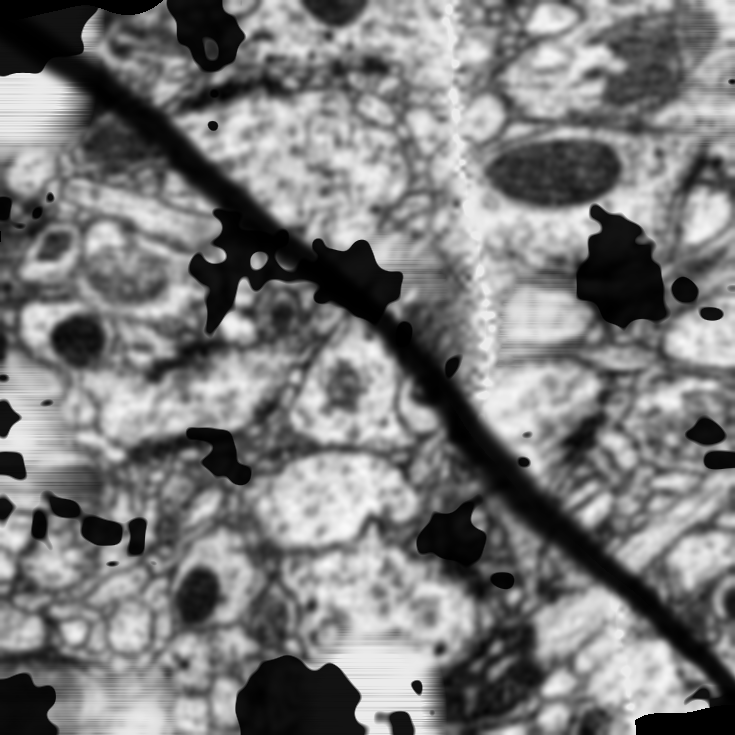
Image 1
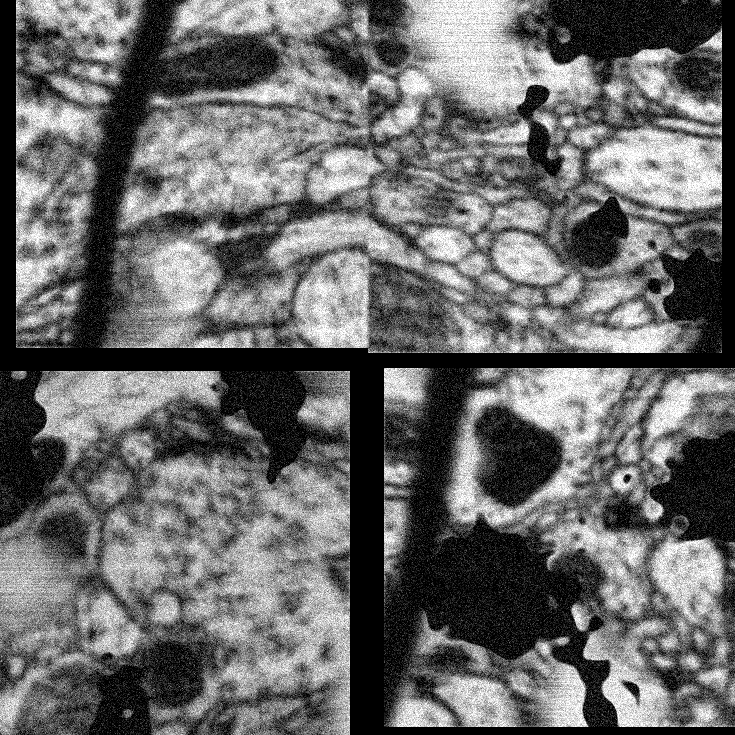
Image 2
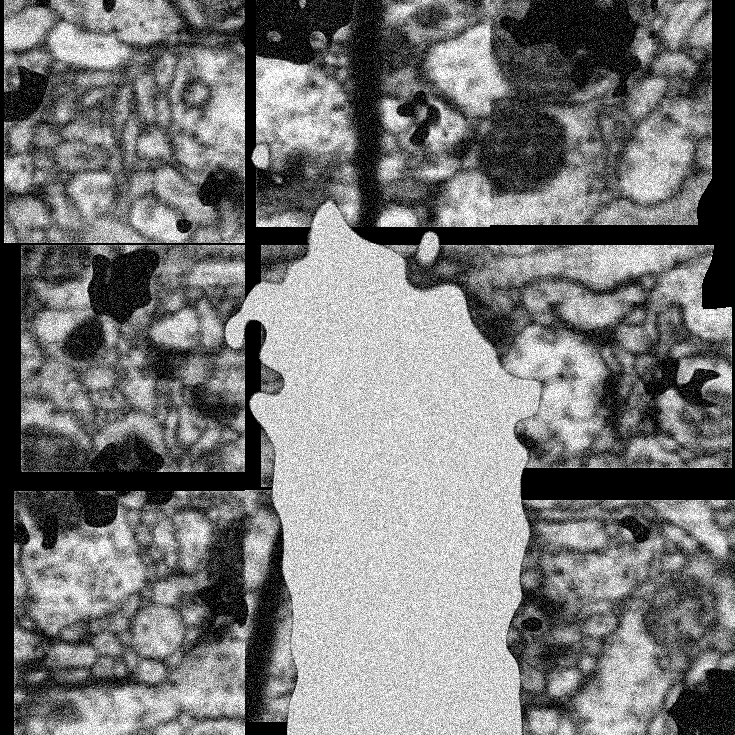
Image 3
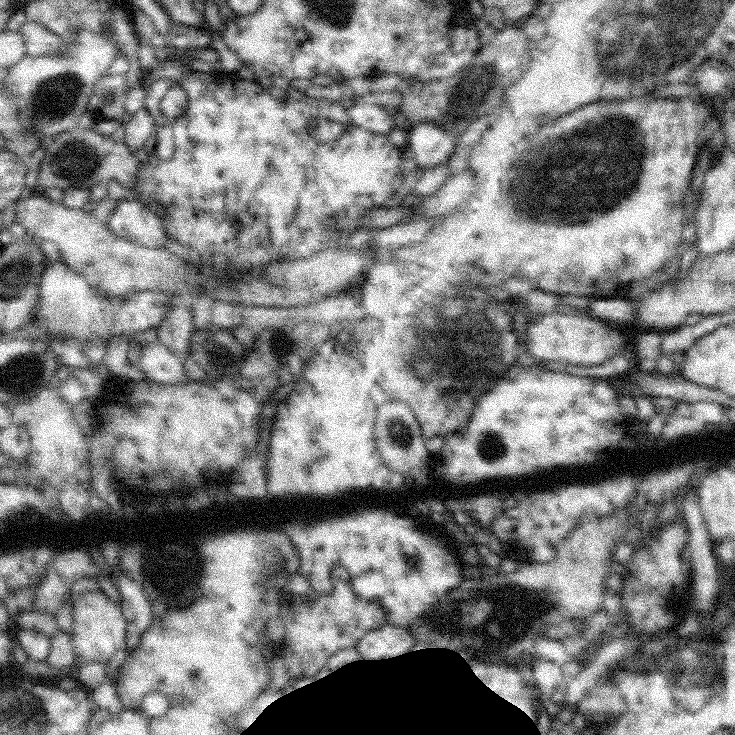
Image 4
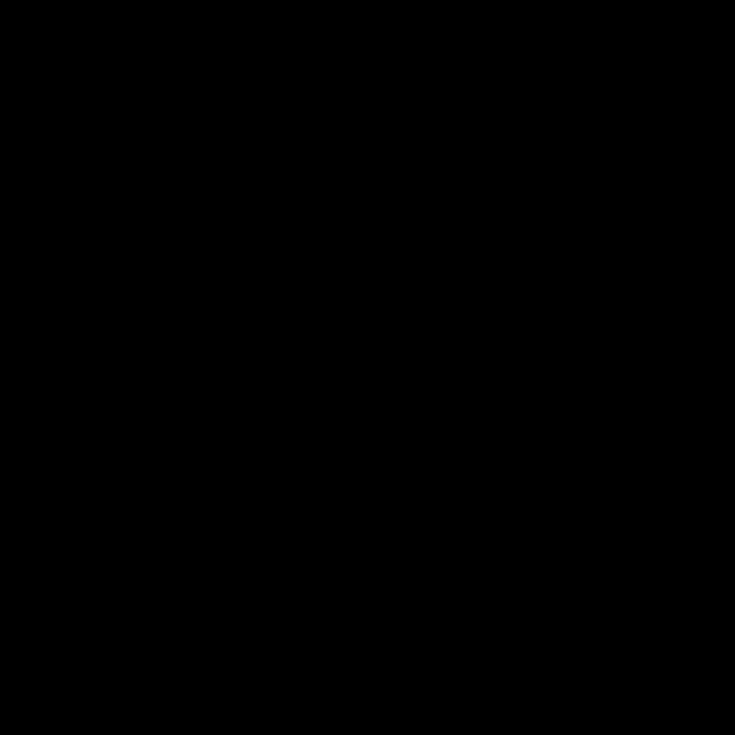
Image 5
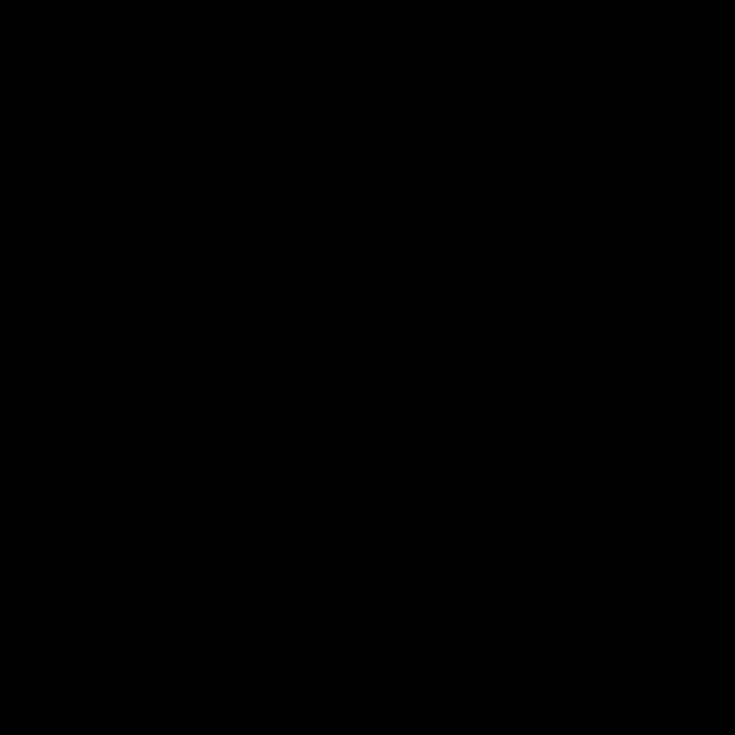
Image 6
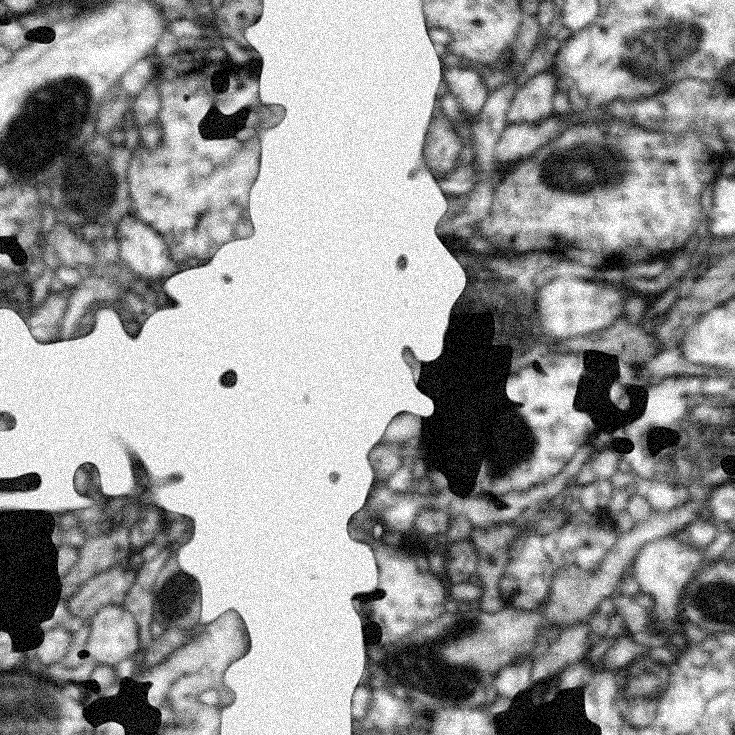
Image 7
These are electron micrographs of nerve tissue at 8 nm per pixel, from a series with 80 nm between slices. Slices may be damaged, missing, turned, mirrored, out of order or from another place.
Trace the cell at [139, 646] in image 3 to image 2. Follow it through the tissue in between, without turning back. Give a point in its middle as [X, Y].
[525, 259]

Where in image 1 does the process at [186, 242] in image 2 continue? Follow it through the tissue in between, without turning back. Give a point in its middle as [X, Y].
[554, 316]

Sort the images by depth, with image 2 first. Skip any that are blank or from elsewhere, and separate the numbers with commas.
2, 7, 1, 4, 3

